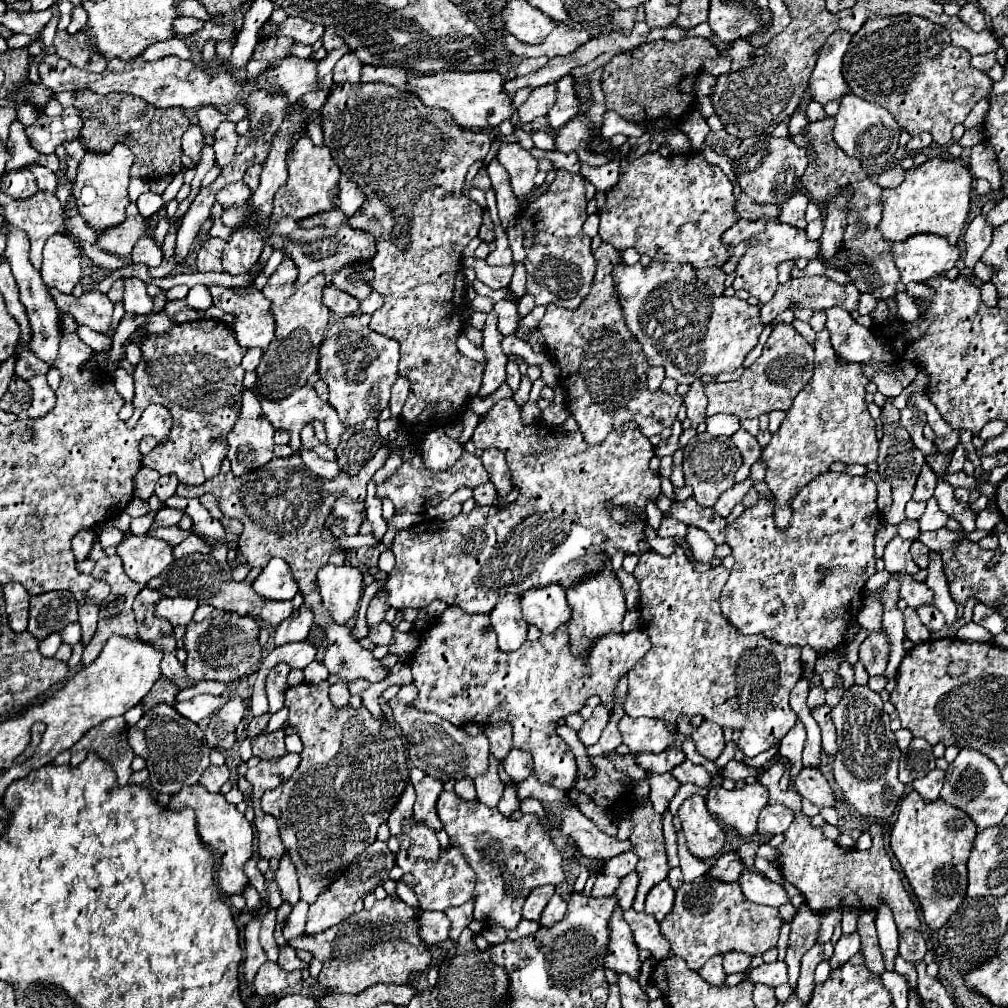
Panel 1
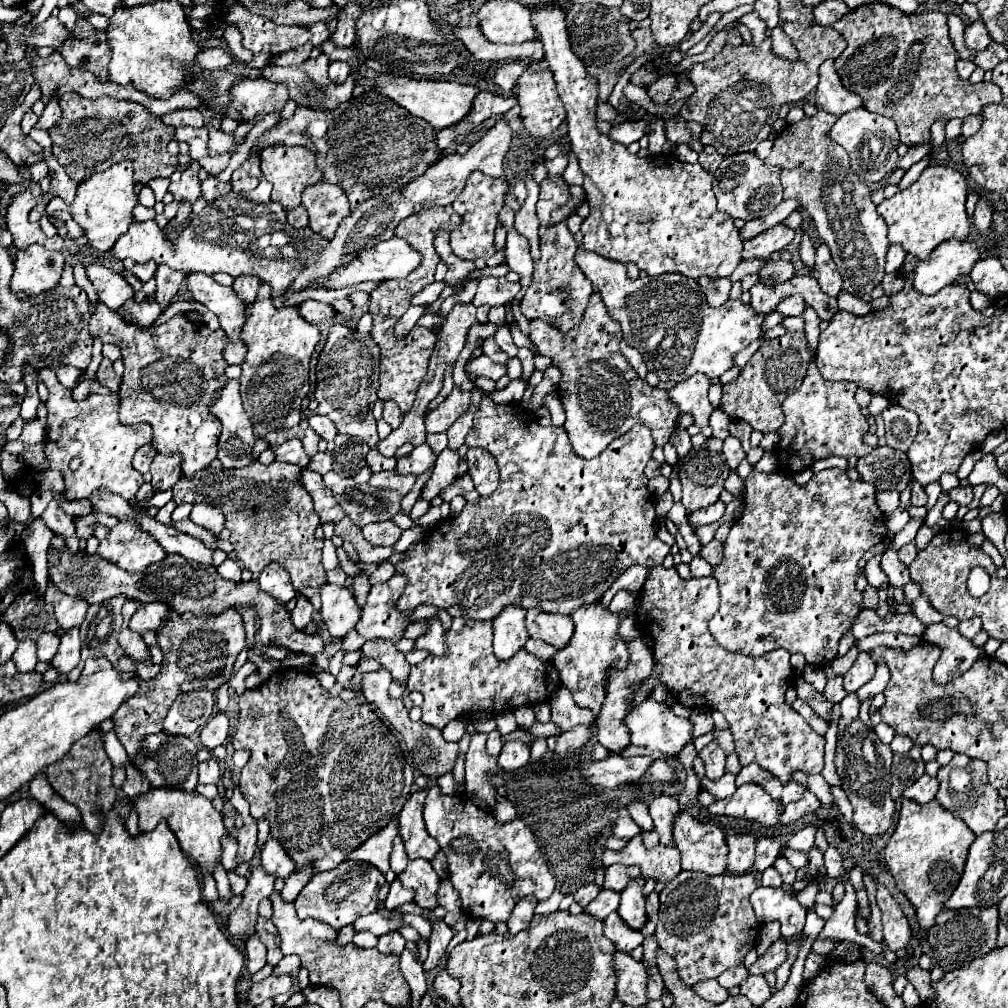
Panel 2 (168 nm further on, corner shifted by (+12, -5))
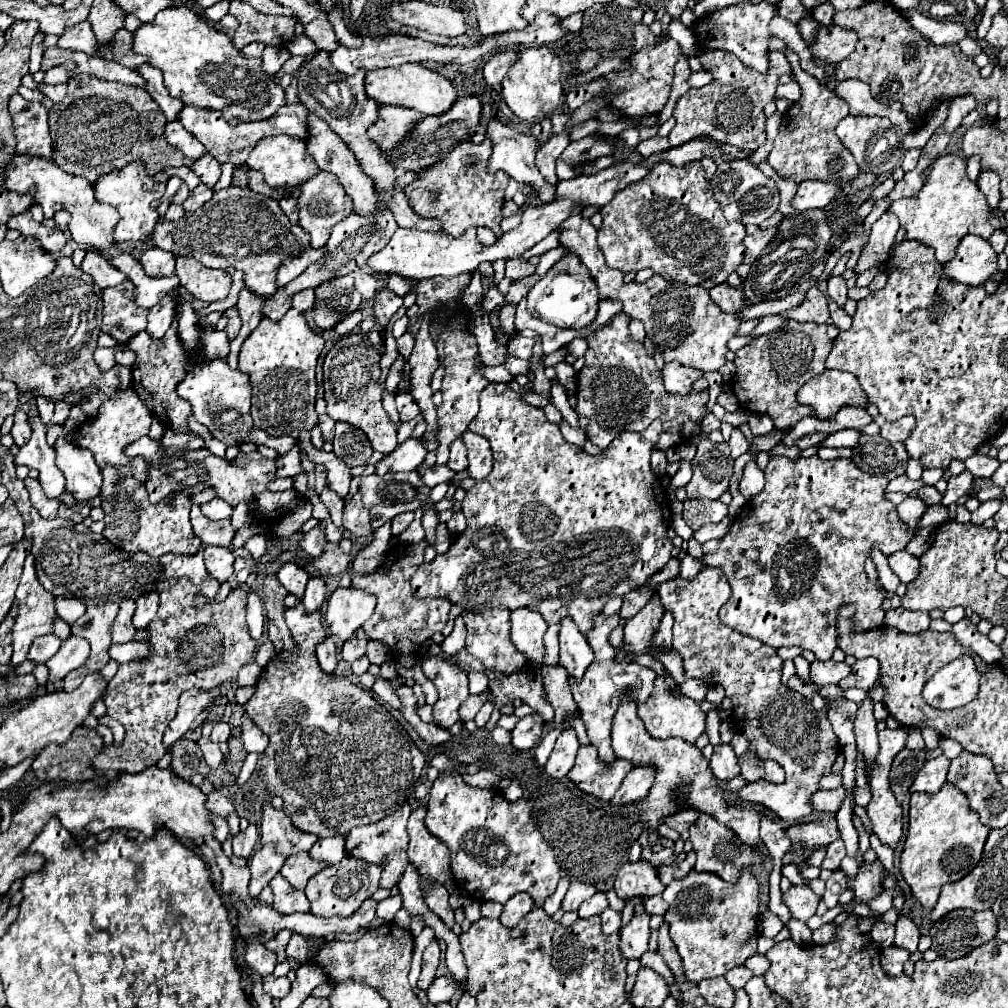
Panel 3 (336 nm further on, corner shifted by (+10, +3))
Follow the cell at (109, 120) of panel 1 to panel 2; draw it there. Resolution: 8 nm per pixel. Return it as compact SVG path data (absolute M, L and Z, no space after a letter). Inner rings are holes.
M64 93L60 97L60 107L60 125L50 133L52 149L76 183L124 159L134 159L134 181L140 185L156 177L170 177L178 169L178 157L166 151L174 127L166 125L158 115L148 113L140 103L116 101L112 97L84 99L76 93Z

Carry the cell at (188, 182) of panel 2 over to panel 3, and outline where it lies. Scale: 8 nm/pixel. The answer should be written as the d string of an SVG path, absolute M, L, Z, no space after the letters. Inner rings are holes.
M198 185L192 193L190 193L190 197L186 199L186 203L182 205L186 211L196 211L196 209L200 209L208 199L212 197L212 189L208 189L206 185Z

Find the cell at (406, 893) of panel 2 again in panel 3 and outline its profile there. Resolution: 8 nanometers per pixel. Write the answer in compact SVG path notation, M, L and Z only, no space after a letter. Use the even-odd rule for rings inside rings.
M396 895L396 897L386 897L382 901L378 901L378 907L376 907L376 917L384 919L384 921L392 921L396 911L402 907L402 897Z

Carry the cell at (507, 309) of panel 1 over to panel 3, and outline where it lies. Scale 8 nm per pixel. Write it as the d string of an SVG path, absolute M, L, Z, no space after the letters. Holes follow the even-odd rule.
M514 337L514 339L508 343L510 355L514 355L514 357L518 357L518 359L530 359L530 357L532 357L532 349L534 349L534 339Z

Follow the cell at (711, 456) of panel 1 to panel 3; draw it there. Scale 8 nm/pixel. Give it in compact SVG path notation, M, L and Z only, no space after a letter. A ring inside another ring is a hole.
M702 437L698 441L698 453L692 461L692 469L694 469L694 475L686 485L688 499L720 499L720 495L728 491L730 477L734 473L734 459L730 457L728 443L718 445L718 443L712 443L708 437Z

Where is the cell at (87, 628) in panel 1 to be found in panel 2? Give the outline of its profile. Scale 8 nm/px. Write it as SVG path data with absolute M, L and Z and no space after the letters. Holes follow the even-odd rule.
M78 627L68 629L62 635L58 653L52 659L52 667L56 667L62 675L70 673L80 663L80 639L78 639Z

